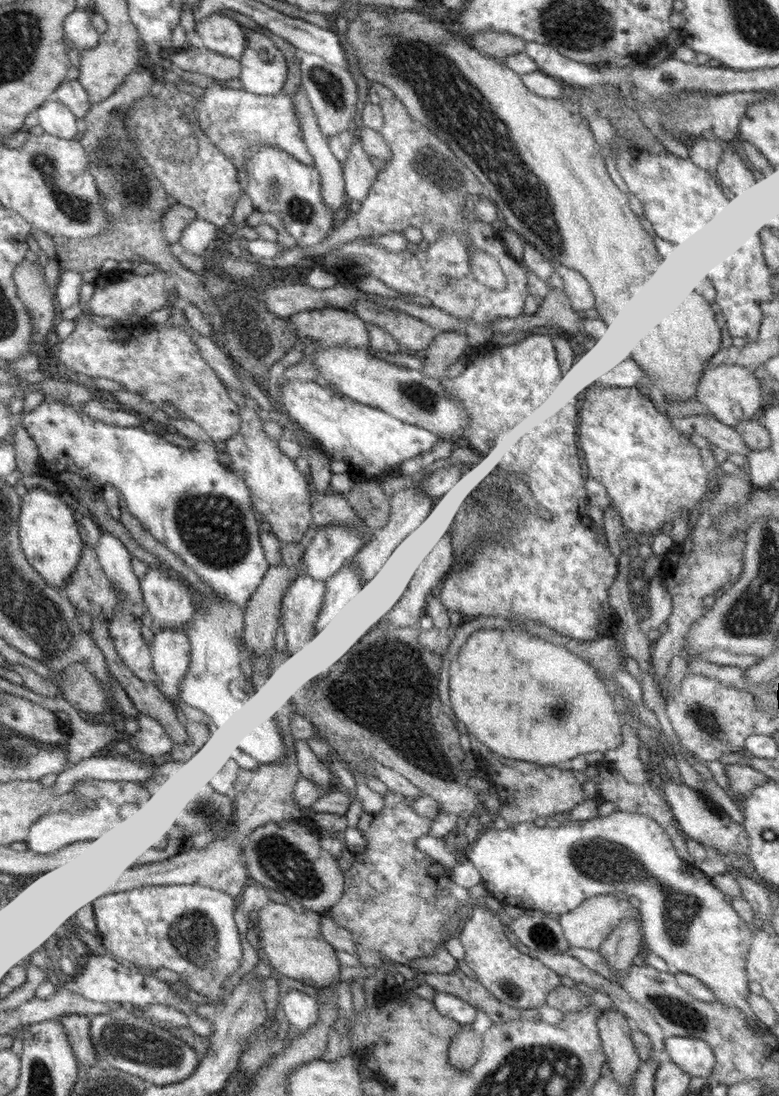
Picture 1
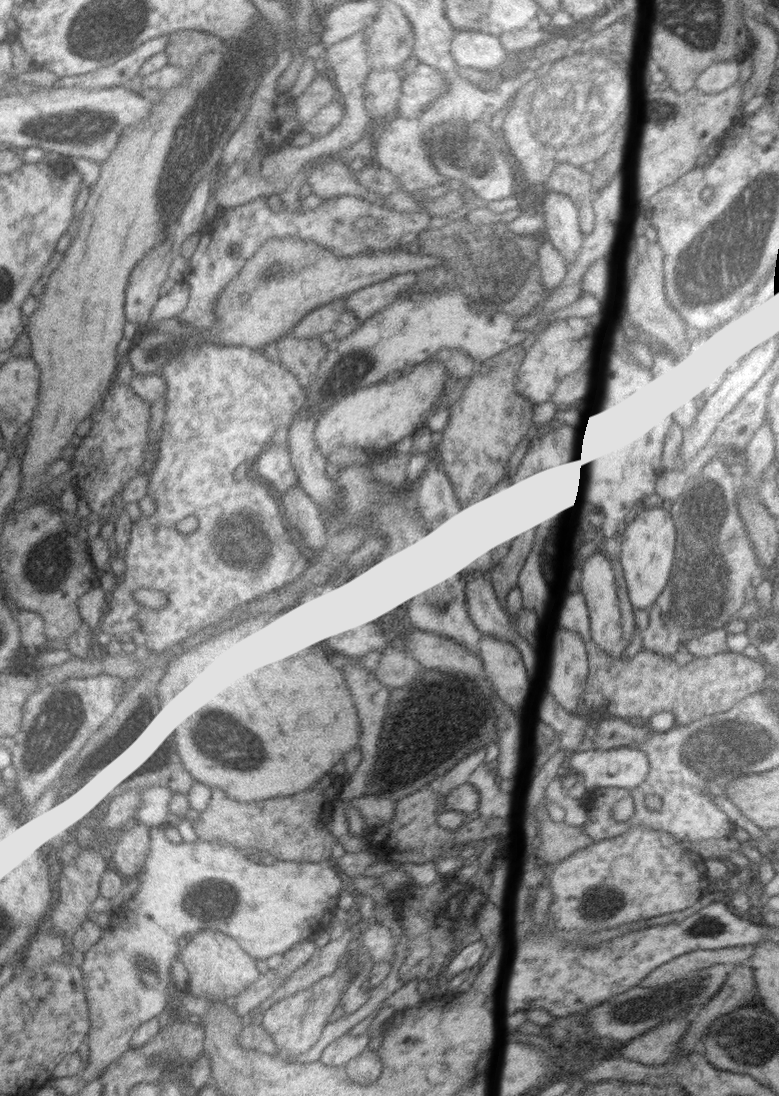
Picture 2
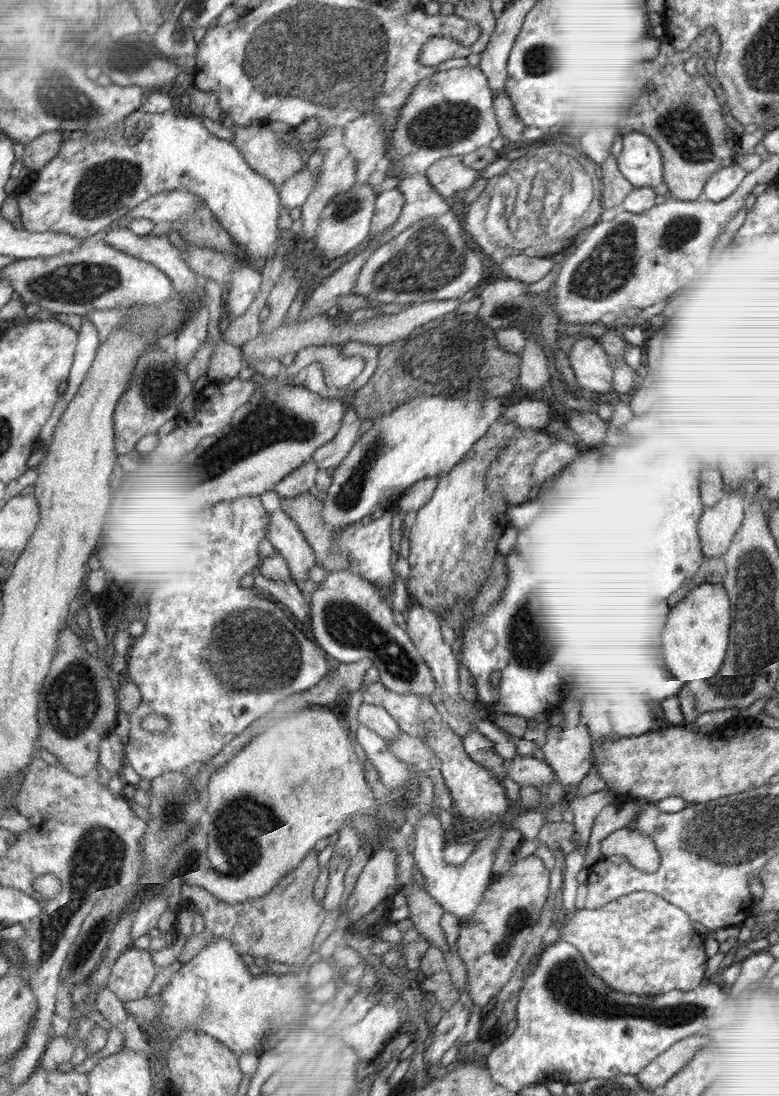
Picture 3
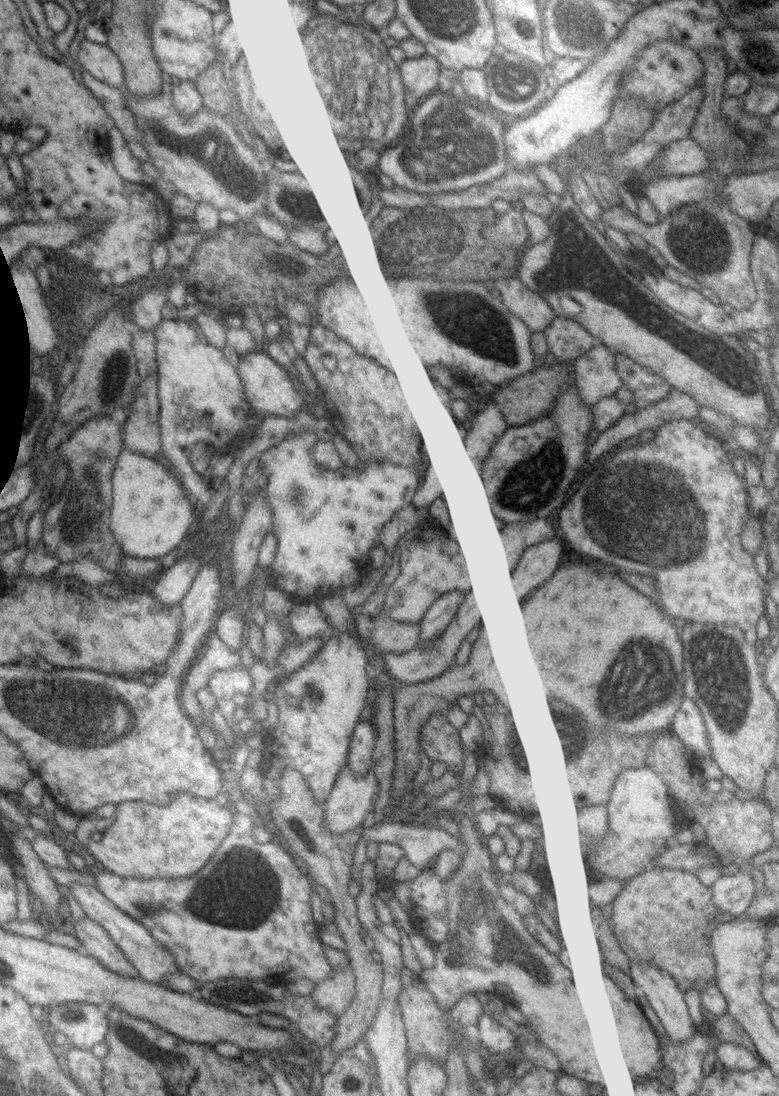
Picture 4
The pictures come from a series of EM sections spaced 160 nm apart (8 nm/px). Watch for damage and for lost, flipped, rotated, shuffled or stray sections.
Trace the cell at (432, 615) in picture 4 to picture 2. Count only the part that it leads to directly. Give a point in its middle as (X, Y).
(353, 636)

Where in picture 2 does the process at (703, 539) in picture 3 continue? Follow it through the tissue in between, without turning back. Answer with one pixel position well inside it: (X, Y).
(740, 376)

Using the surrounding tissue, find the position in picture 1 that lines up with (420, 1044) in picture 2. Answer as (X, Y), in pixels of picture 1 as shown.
(405, 1028)

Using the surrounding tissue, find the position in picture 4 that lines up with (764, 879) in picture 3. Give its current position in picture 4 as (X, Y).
(38, 761)

